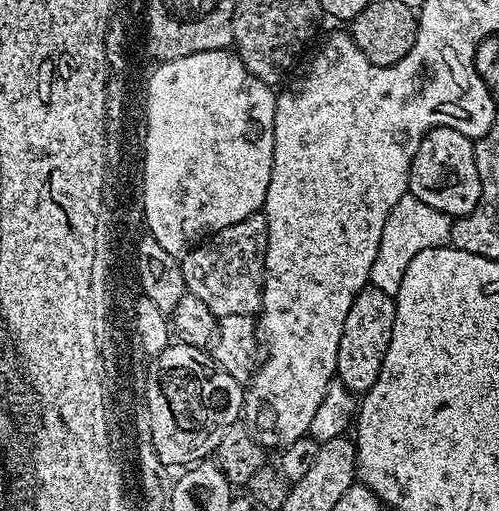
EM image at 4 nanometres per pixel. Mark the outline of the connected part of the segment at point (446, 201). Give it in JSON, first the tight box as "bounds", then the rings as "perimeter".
{"bounds":[408,130,482,220],"perimeter":[[[429,130],[412,160],[408,193],[436,208],[436,212],[444,212],[451,220],[467,218],[482,195],[474,148],[472,139],[460,132]]]}

